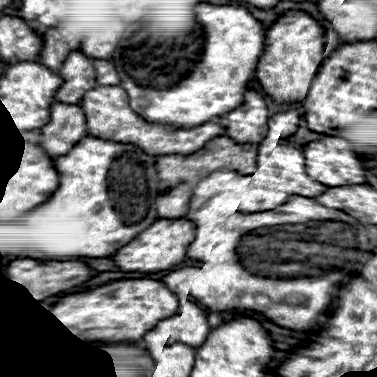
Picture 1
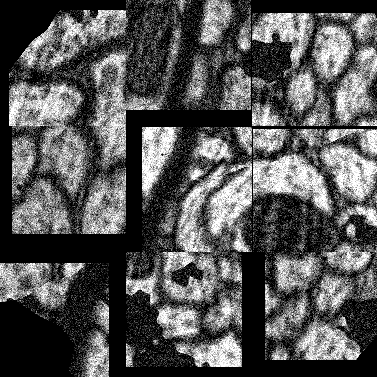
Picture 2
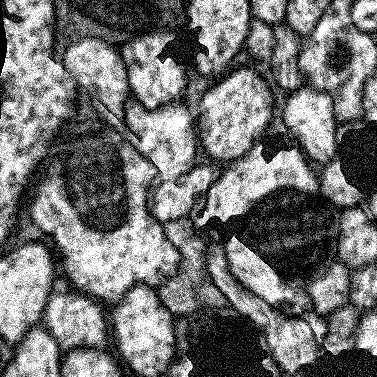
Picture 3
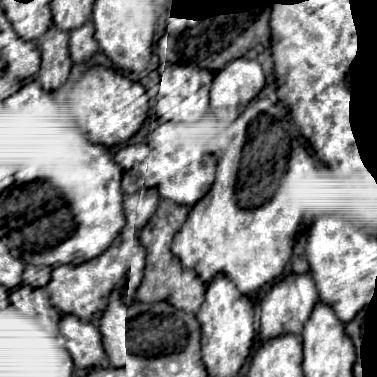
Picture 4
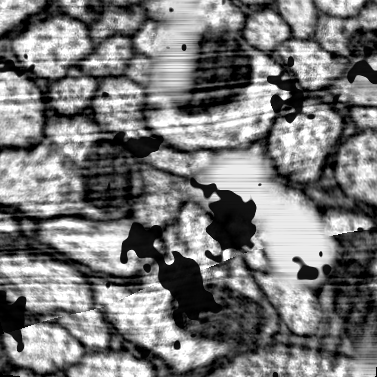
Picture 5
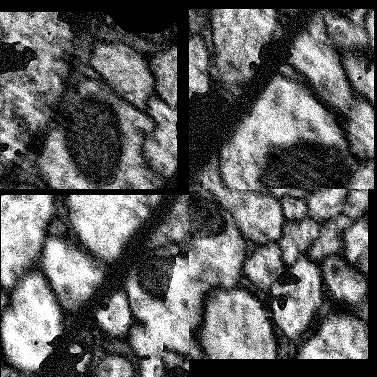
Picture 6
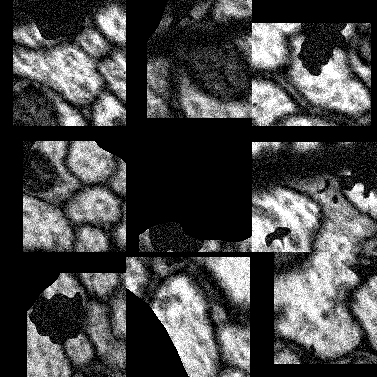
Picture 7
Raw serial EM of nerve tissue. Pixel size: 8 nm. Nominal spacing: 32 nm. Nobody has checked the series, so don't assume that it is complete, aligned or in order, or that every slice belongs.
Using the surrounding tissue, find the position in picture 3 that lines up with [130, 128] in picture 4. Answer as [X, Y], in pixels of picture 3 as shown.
[212, 144]

